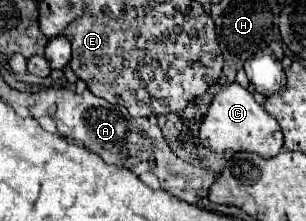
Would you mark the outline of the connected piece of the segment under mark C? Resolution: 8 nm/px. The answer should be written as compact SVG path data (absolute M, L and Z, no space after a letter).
M232 82L214 96L200 126L200 144L212 152L246 150L262 158L272 158L282 150L282 132L276 118L272 118L246 88L242 88L238 82Z

